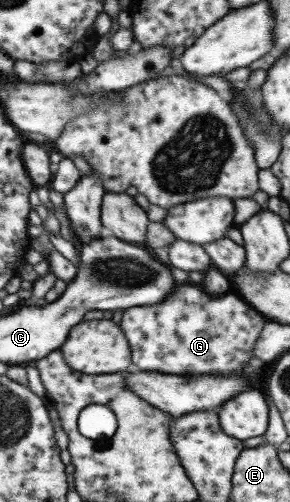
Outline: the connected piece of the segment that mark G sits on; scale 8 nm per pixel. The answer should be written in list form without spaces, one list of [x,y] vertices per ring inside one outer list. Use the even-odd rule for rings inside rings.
[[[179,285],[175,291],[163,299],[163,303],[150,306],[135,306],[123,309],[119,327],[125,333],[131,345],[131,363],[141,371],[159,371],[169,375],[185,375],[198,372],[199,375],[227,375],[234,371],[242,371],[251,359],[253,343],[259,337],[259,331],[265,323],[261,315],[257,315],[251,307],[239,301],[235,295],[209,297],[203,295],[199,287]]]

